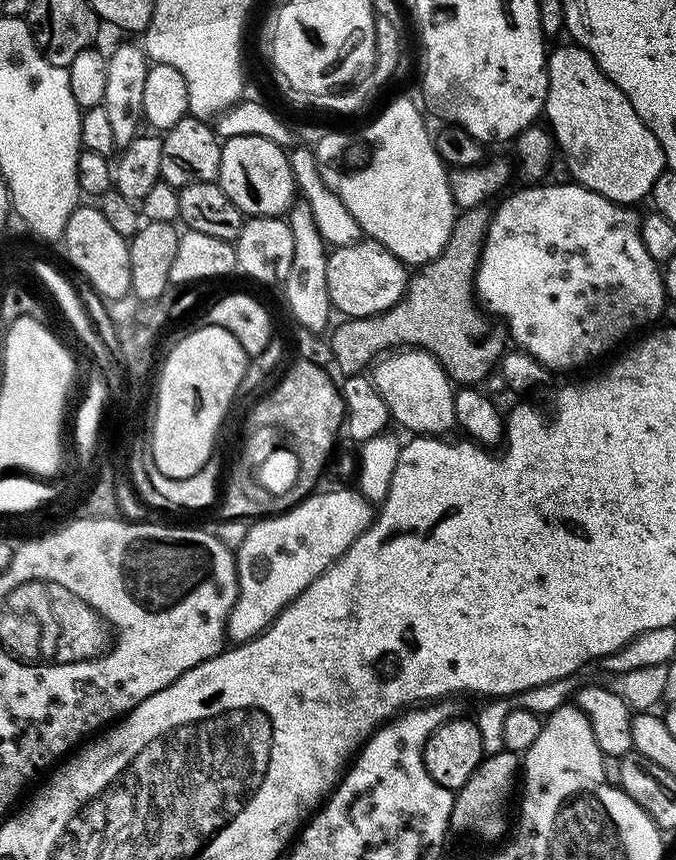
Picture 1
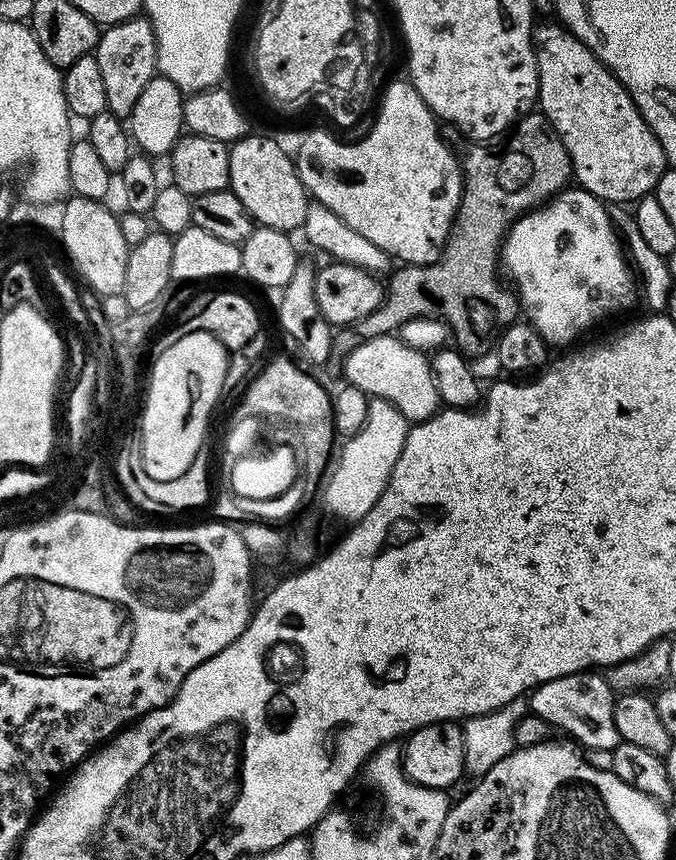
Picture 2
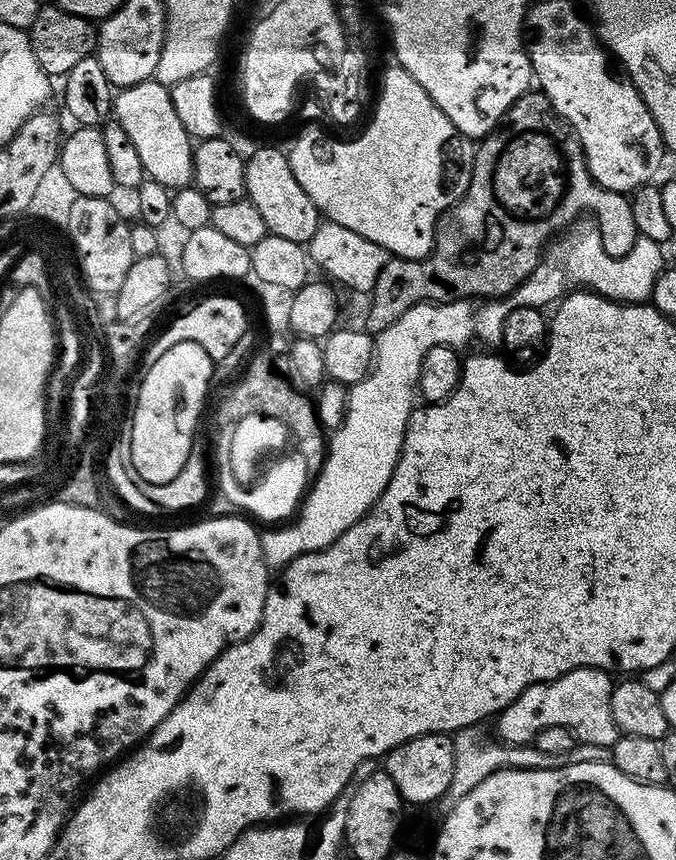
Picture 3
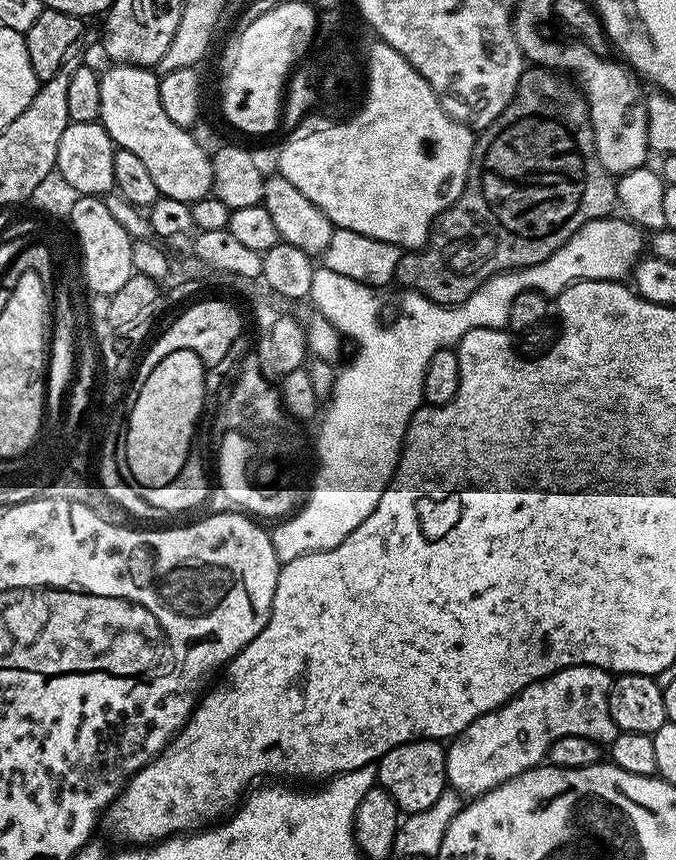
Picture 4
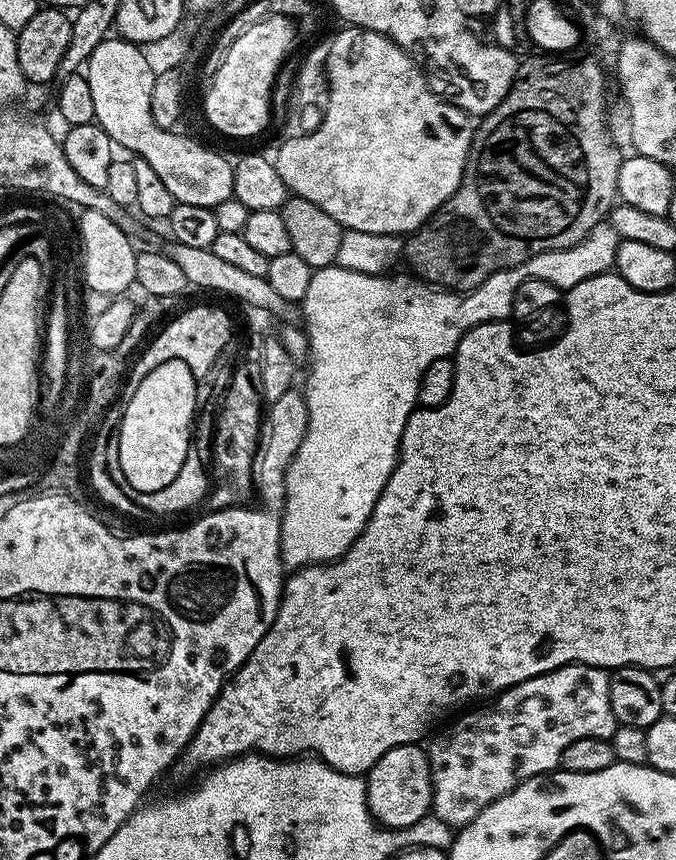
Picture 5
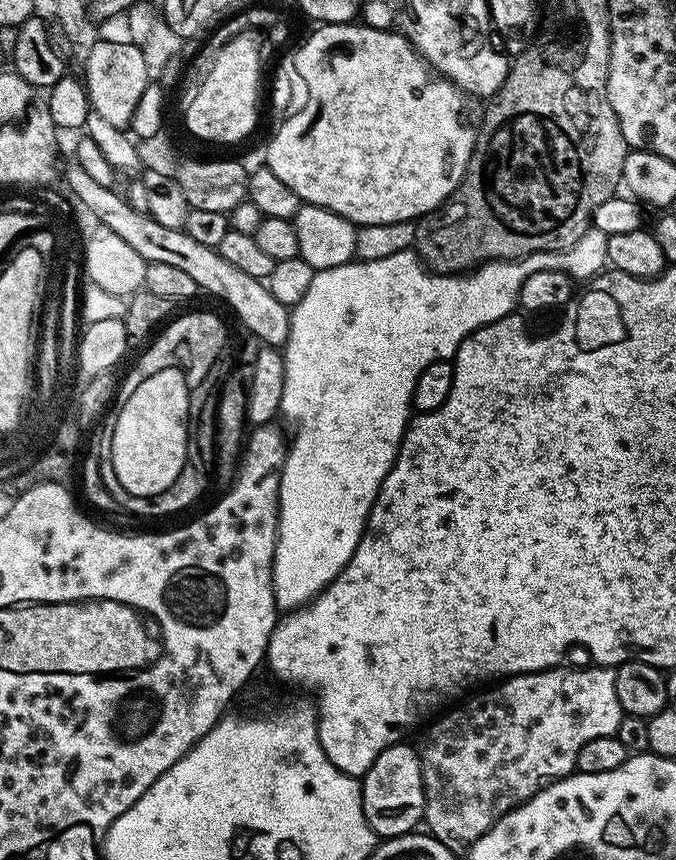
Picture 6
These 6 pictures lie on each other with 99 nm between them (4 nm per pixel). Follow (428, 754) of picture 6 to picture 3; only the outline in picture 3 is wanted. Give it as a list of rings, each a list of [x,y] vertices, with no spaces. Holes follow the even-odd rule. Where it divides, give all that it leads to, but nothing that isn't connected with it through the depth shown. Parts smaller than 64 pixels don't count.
[[[575,668],[553,680],[543,680],[518,694],[510,706],[495,717],[495,735],[509,746],[528,746],[546,726],[566,726],[577,741],[611,748],[618,729],[610,714],[614,680],[603,668]],[[500,735],[500,736],[499,736]]]

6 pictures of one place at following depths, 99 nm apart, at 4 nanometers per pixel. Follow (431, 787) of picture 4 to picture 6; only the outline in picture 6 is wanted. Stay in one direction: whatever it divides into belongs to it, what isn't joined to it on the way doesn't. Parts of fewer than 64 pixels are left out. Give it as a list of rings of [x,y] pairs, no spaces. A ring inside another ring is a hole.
[[[401,742],[382,750],[366,770],[360,785],[364,822],[380,838],[406,836],[423,821],[424,783],[420,769],[420,753],[408,742]]]

